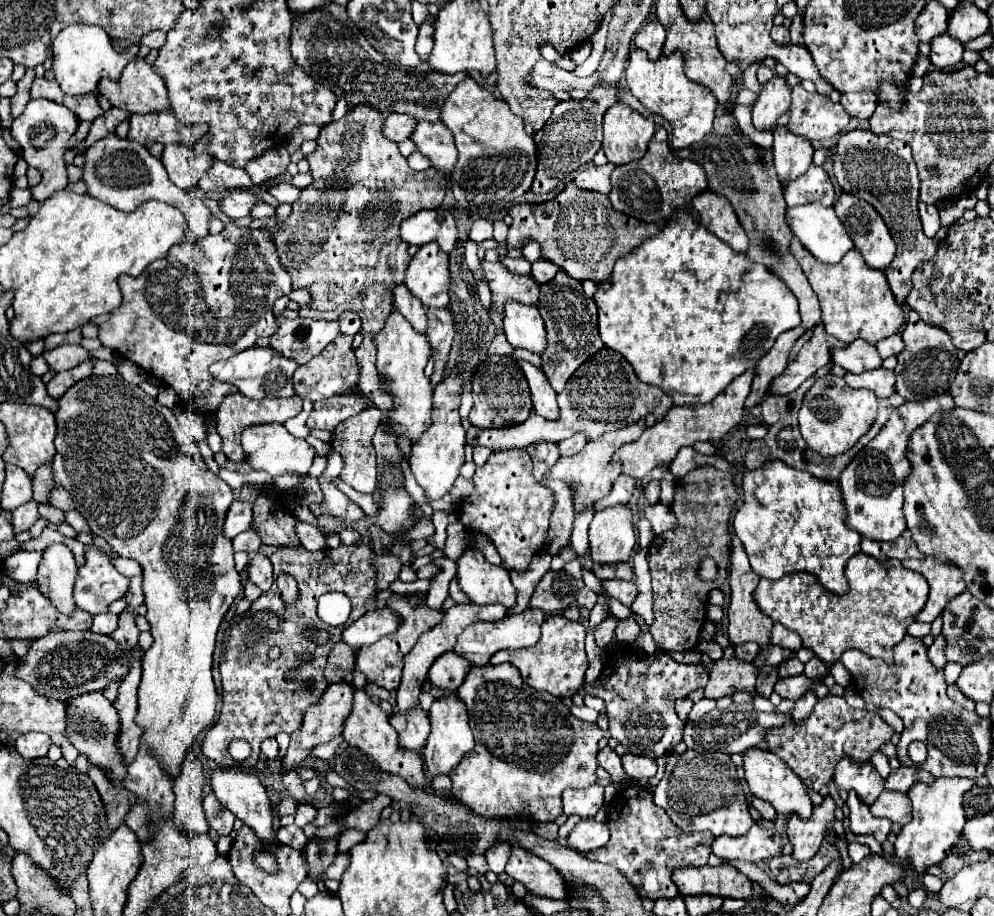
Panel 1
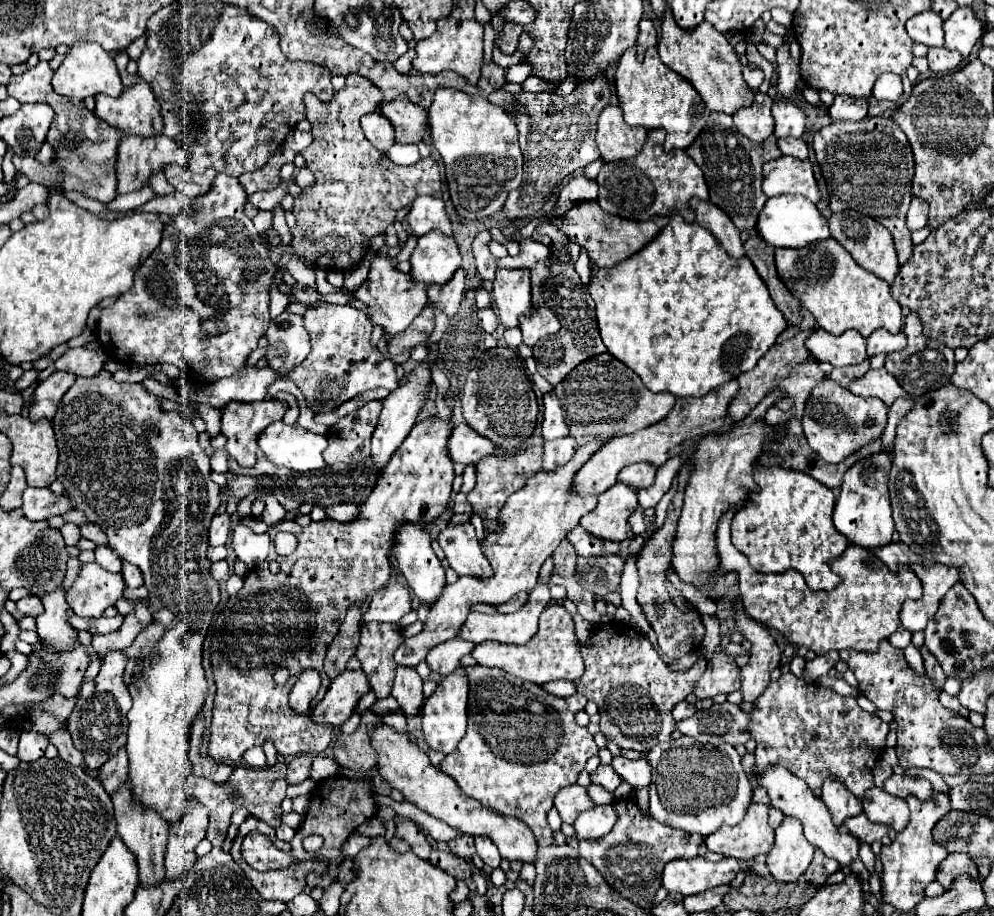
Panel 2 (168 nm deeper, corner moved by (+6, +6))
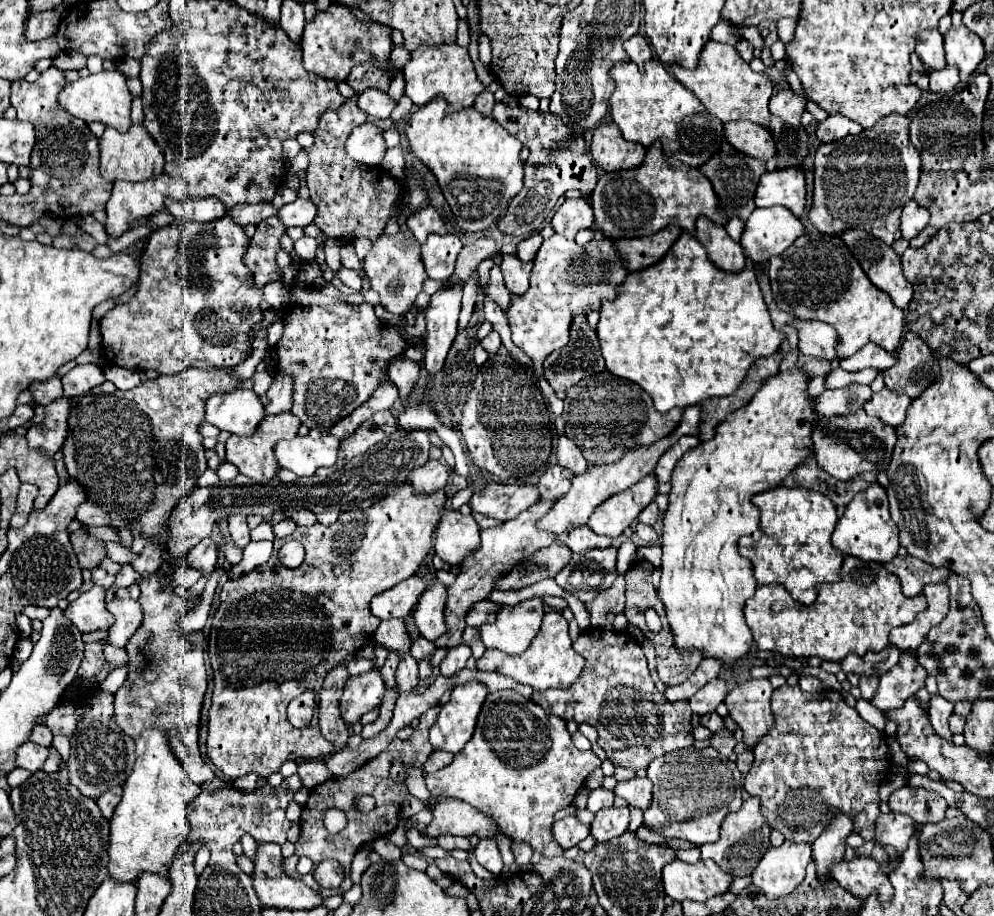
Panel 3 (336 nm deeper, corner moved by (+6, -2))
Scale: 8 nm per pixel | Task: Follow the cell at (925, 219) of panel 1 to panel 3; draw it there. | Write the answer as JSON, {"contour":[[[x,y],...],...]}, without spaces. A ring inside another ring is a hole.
{"contour":[[[909,201],[903,207],[901,213],[901,235],[903,239],[911,241],[913,237],[917,237],[929,223],[929,211],[925,211],[925,207],[921,207],[917,201]]]}

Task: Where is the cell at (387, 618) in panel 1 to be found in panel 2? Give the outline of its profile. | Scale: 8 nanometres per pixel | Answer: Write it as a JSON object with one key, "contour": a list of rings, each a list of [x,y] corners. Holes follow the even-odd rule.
{"contour":[[[389,583],[387,587],[379,589],[371,599],[369,609],[363,615],[363,623],[369,621],[397,623],[409,611],[411,611],[409,589],[401,583]]]}

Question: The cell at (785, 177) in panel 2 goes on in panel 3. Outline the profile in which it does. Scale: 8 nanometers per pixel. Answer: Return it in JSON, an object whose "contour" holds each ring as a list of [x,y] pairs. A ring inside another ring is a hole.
{"contour":[[[785,167],[785,169],[767,171],[765,175],[761,175],[761,181],[755,193],[755,203],[757,207],[783,205],[783,207],[789,207],[797,217],[801,217],[807,203],[803,169]]]}

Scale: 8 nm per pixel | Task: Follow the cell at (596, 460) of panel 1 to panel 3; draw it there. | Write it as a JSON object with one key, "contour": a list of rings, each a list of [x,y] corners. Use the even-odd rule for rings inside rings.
{"contour":[[[537,501],[531,507],[527,507],[525,511],[521,511],[515,519],[509,519],[509,521],[497,525],[497,527],[481,531],[481,549],[477,551],[477,555],[473,555],[473,559],[469,559],[469,563],[465,563],[465,567],[461,567],[461,573],[457,575],[457,581],[453,585],[449,585],[449,597],[447,597],[447,605],[445,605],[447,631],[439,639],[433,641],[435,649],[443,649],[443,647],[449,649],[449,647],[459,645],[461,643],[461,633],[465,629],[465,617],[467,617],[469,609],[477,601],[483,601],[485,597],[489,597],[489,593],[495,589],[495,583],[501,577],[505,577],[513,567],[523,563],[527,557],[531,557],[539,549],[549,547],[551,543],[557,541],[557,535],[537,529],[537,521],[545,513],[549,513],[553,503],[555,501]]]}

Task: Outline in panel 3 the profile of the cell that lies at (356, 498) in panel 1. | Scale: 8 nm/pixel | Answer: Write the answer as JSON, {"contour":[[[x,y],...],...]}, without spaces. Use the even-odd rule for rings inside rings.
{"contour":[[[295,435],[293,439],[279,439],[273,447],[275,459],[281,467],[293,471],[297,477],[309,477],[319,467],[331,467],[337,463],[339,441],[333,435],[309,437]]]}

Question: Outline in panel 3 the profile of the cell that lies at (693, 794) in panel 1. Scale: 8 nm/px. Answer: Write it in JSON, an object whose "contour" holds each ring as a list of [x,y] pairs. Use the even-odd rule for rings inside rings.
{"contour":[[[683,747],[677,751],[665,753],[665,755],[651,761],[651,765],[647,767],[647,777],[653,783],[653,801],[645,809],[645,821],[643,823],[663,837],[679,837],[679,839],[687,839],[695,845],[713,843],[721,835],[723,819],[729,813],[739,811],[743,805],[743,799],[741,799],[743,775],[739,773],[735,761],[731,761],[729,757],[723,757],[713,747],[703,747],[703,749]]]}

